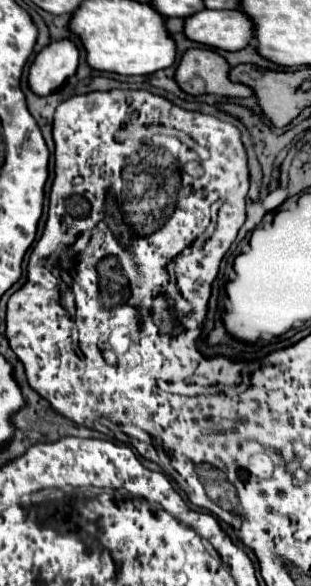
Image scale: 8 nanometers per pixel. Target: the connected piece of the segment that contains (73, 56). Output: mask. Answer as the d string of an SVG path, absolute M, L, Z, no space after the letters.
M71 39L51 41L43 47L31 63L29 85L37 95L49 95L57 91L71 75L75 75L79 63L79 47Z

